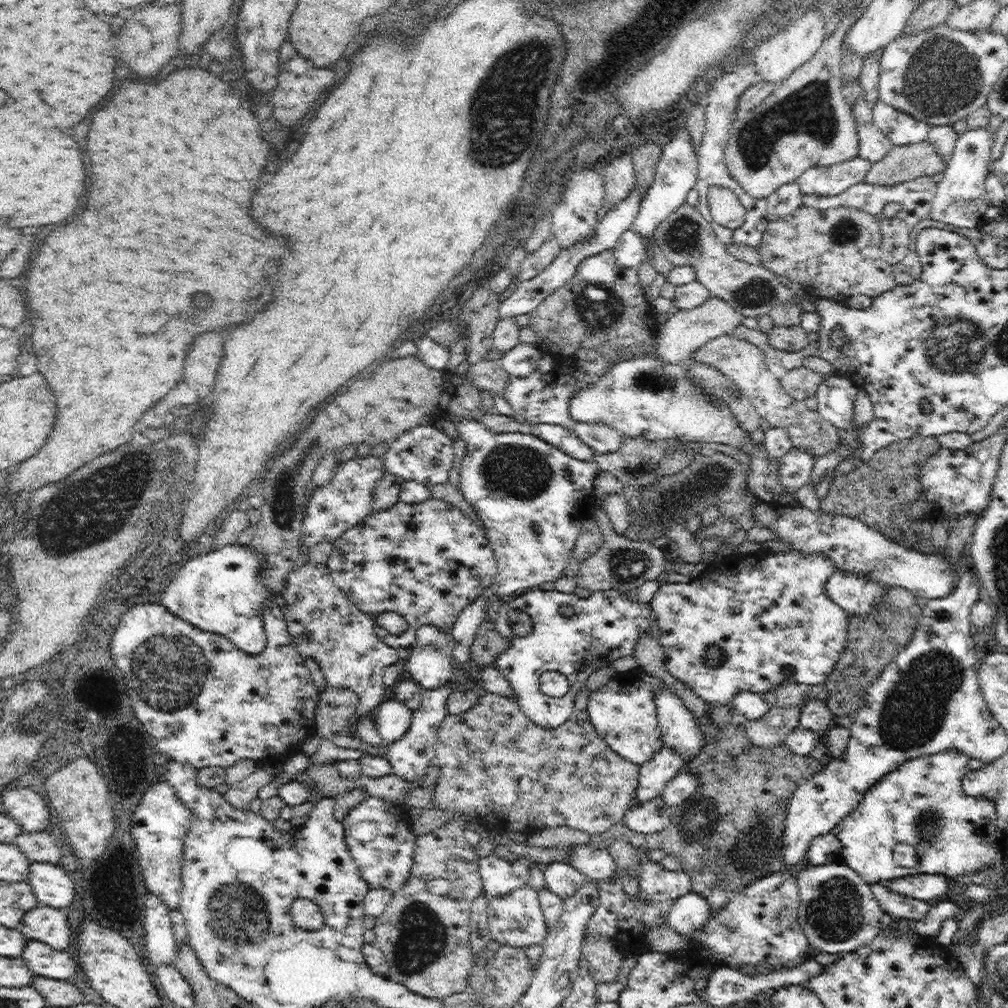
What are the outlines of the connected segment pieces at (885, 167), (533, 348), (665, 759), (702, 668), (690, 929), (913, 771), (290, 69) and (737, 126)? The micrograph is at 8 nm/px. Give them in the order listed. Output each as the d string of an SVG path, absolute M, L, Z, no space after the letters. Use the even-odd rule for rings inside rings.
M927 140L892 145L884 158L873 163L865 181L892 186L921 176L932 177L944 172L946 166L942 155Z
M519 343L499 356L503 370L510 376L527 378L538 369L539 361L544 352L536 345Z
M662 746L662 750L638 767L638 788L635 803L652 800L663 793L668 782L680 771L685 770L688 760L680 756L675 750Z
M790 550L789 552L736 553L730 556L720 556L713 559L698 576L689 583L667 583L661 581L659 589L649 602L658 627L658 641L663 651L664 664L669 673L680 682L690 687L702 700L709 705L730 705L738 693L744 691L760 691L764 694L776 689L780 683L796 681L802 686L810 687L825 682L833 676L836 662L844 653L848 634L848 612L838 606L828 595L824 584L836 572L836 565L826 555L810 555Z
M694 892L679 896L668 912L667 923L683 938L690 938L712 917L713 912L705 898Z
M950 749L946 750L946 752L930 753L919 756L918 758L912 758L912 760L902 762L896 770L890 770L888 774L884 774L884 776L864 794L864 798L860 800L858 808L852 810L850 814L845 815L844 818L836 824L836 828L831 830L831 833L835 834L841 843L841 850L838 855L839 859L848 864L848 867L852 868L852 870L868 884L904 878L906 876L915 876L918 874L944 875L949 879L956 880L957 878L964 878L964 876L976 875L980 870L989 871L992 870L992 868L996 868L996 866L1000 866L1000 864L1002 864L1002 854L998 842L996 805L990 802L990 800L972 797L966 794L963 789L962 781L969 770L967 768L970 759L971 758L966 756L961 750ZM896 844L912 844L916 849L916 853L918 853L918 864L913 868L902 868L898 866L898 864L894 862L894 848L896 848Z
M290 42L282 44L278 64L280 76L278 76L278 86L274 88L274 94L272 94L274 118L278 122L282 122L284 126L292 126L296 120L300 120L302 116L306 116L308 110L310 110L310 106L314 102L318 102L318 98L322 96L322 92L328 90L336 82L336 74L332 70L326 70L326 68L322 68L322 70L316 68L302 54L298 54Z
M856 8L852 16L844 18L840 26L830 36L825 36L814 56L796 68L788 78L777 84L772 94L749 111L738 111L732 123L728 144L724 149L724 160L728 173L743 188L743 191L756 198L766 198L785 183L797 181L797 177L813 167L826 167L837 162L846 162L858 154L858 129L851 106L842 95L843 74L841 58L843 40L854 22L862 16Z

